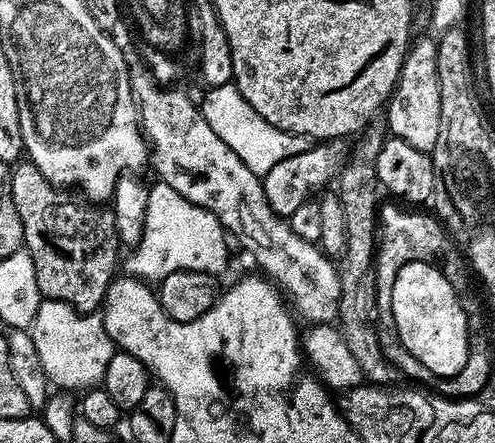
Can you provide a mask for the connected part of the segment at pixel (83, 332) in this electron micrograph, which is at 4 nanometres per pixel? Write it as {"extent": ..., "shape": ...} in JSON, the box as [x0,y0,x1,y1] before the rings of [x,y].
{"extent":[29,299,116,391],"shape":[[[43,299],[29,330],[32,343],[36,343],[36,352],[40,355],[40,367],[44,367],[44,375],[51,386],[58,385],[54,387],[62,391],[85,391],[101,386],[108,371],[108,363],[116,351],[114,340],[110,338],[102,322],[101,312],[80,314],[68,303]]]}

